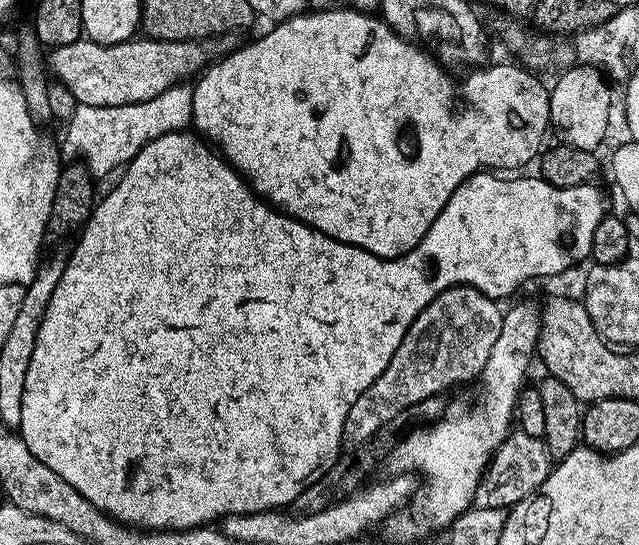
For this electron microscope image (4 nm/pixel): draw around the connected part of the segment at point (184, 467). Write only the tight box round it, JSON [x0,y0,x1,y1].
[17,132,608,529]

